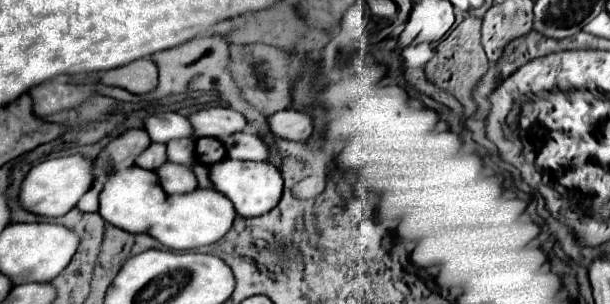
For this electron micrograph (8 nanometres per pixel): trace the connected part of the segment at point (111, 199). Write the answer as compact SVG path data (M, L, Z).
M131 166L127 170L117 170L109 178L105 190L99 196L99 204L101 204L99 214L103 216L105 222L109 222L117 228L123 228L125 232L143 234L143 232L147 232L147 228L151 224L151 212L165 206L165 200L167 200L167 194L159 184L157 174L151 170L143 170L139 166Z

